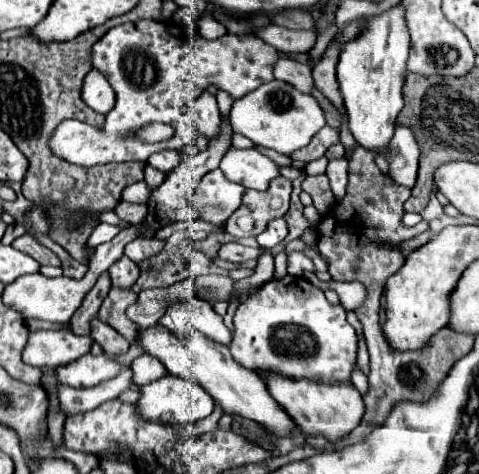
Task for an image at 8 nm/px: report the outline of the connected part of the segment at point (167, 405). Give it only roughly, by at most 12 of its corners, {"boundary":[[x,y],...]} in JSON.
{"boundary":[[184,377],[140,389],[138,413],[184,427],[208,417],[212,397]]}

